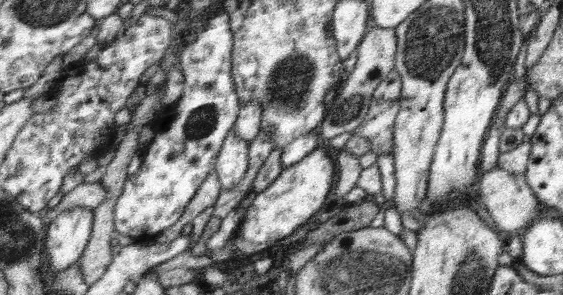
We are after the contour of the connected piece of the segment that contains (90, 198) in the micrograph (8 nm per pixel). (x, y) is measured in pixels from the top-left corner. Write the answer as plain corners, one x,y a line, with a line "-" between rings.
102,181
94,184
84,182
80,187
66,194
59,206
56,206
54,210
58,216
62,214
64,210
75,207
87,207
94,211
107,200
108,194
108,188

